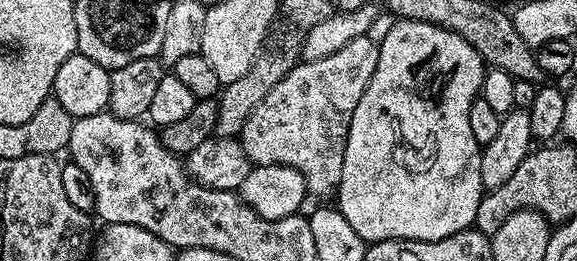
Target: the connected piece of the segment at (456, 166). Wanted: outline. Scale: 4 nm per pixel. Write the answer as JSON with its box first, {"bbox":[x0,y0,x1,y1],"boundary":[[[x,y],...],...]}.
{"bbox":[337,19,485,245],"boundary":[[[400,19],[391,23],[389,33],[379,44],[377,69],[373,69],[373,77],[361,93],[361,101],[357,101],[357,109],[353,109],[353,121],[349,125],[349,137],[345,145],[345,161],[341,165],[341,181],[337,192],[339,211],[357,229],[357,237],[361,237],[368,245],[389,241],[390,239],[412,239],[413,241],[441,241],[445,237],[453,237],[453,233],[468,230],[477,217],[477,205],[481,205],[485,188],[481,181],[481,157],[483,152],[477,137],[473,137],[473,129],[469,126],[469,109],[475,99],[480,98],[485,74],[485,64],[481,53],[465,41],[456,31],[438,27],[425,21]]]}

